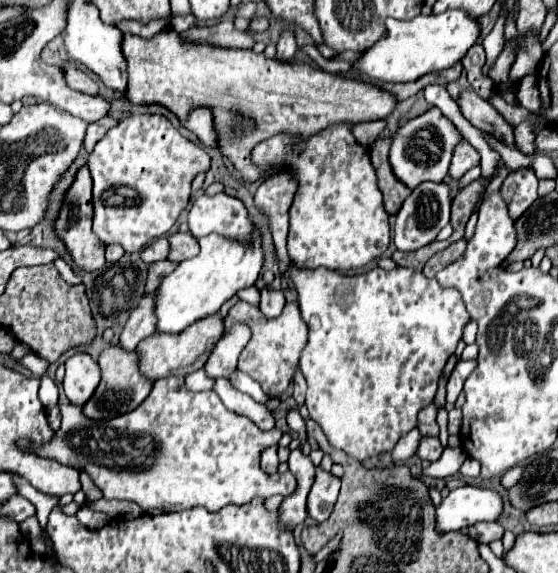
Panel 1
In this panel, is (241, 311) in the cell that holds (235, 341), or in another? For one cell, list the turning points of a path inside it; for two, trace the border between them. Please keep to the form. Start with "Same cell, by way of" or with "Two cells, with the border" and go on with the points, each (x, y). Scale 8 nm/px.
Two cells, with the border (223, 335), (228, 335), (238, 324), (246, 325), (251, 332), (250, 341), (239, 355), (237, 369)

